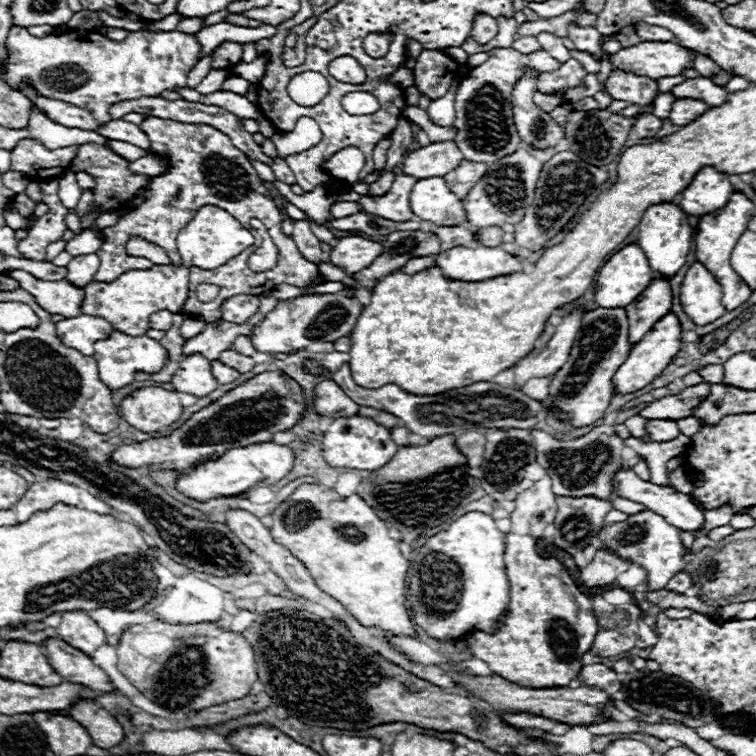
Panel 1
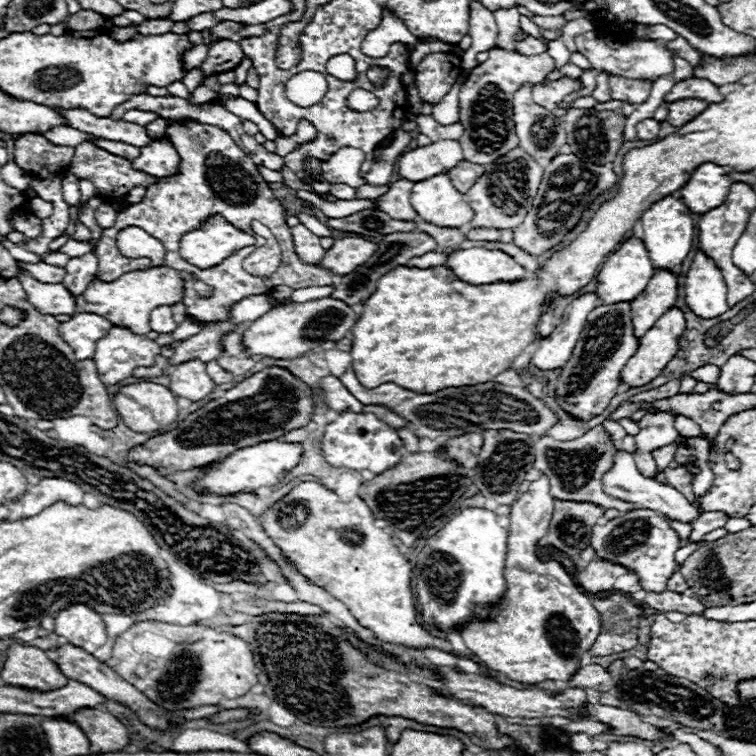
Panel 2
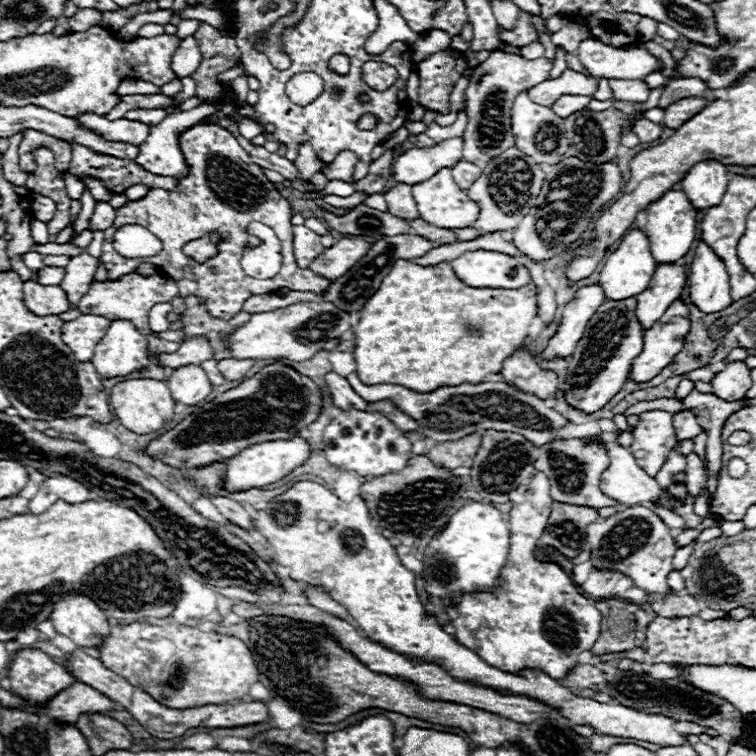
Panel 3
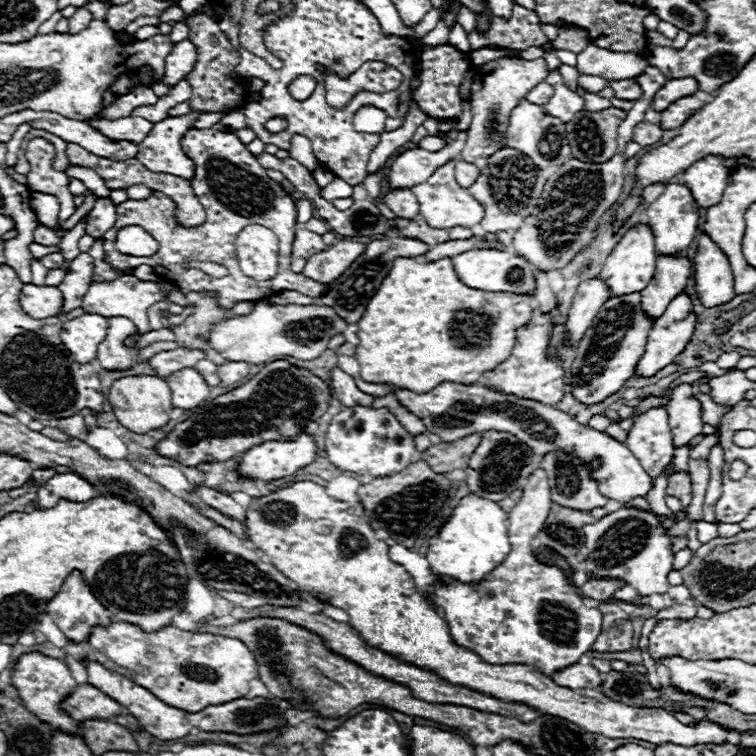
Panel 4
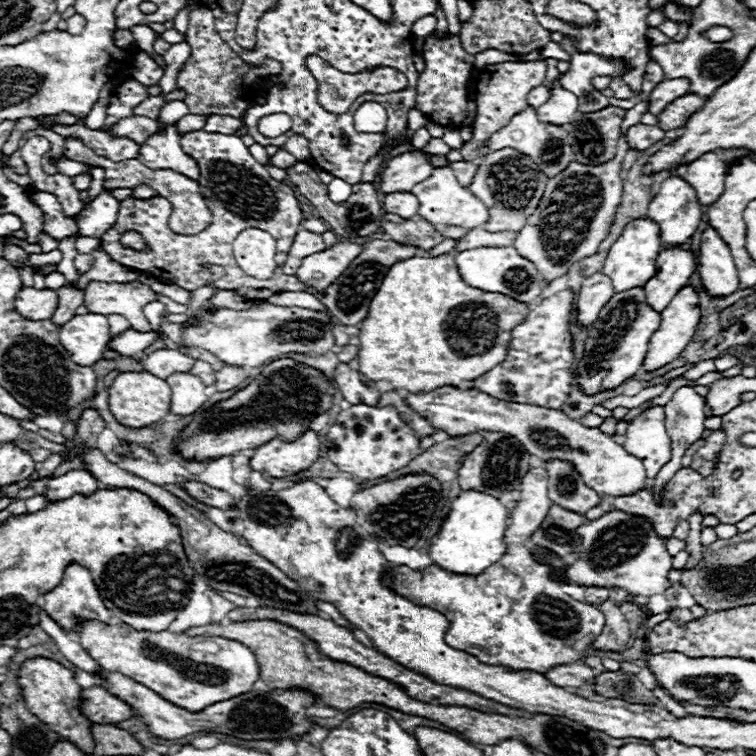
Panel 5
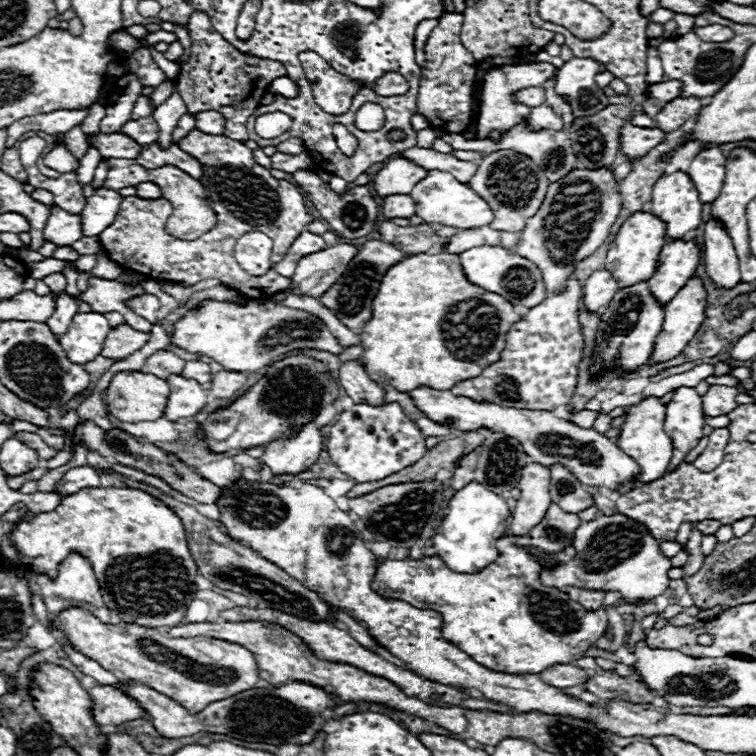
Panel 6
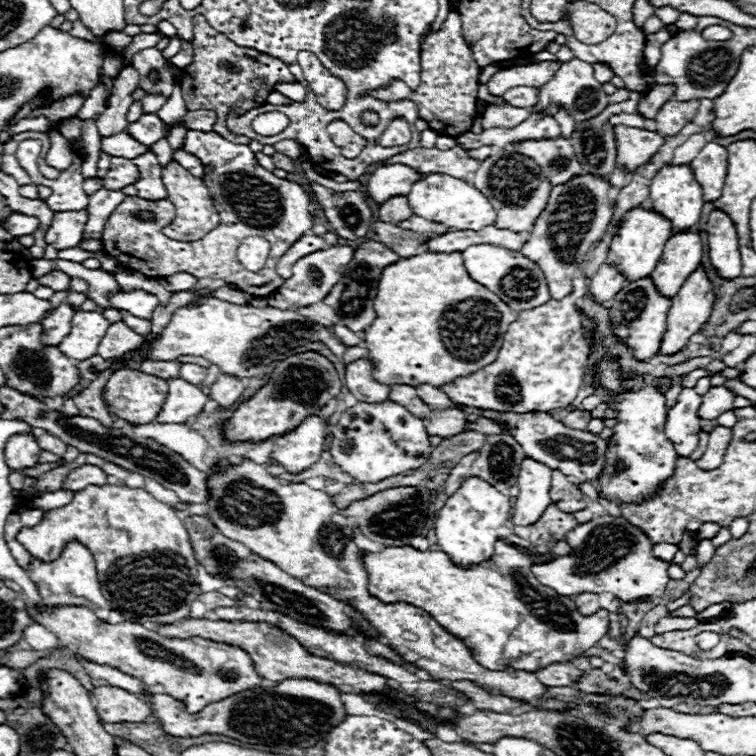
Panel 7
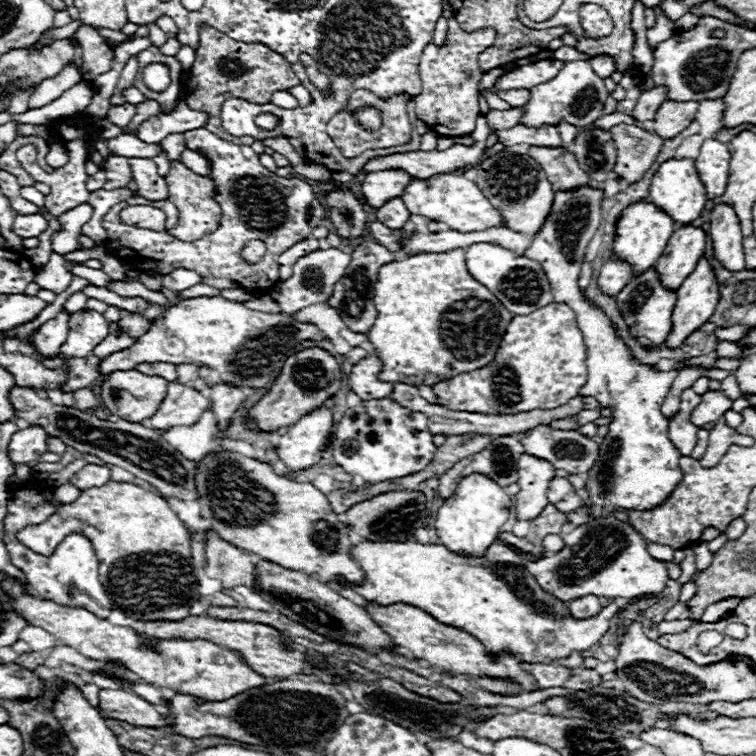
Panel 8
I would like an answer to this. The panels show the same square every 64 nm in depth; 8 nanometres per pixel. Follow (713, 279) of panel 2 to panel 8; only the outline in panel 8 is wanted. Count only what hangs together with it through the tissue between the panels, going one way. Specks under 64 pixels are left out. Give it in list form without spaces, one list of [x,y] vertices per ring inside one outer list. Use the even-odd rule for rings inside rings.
[[[720,204],[712,210],[708,222],[708,234],[714,248],[714,258],[730,272],[744,270],[740,220],[730,206]]]

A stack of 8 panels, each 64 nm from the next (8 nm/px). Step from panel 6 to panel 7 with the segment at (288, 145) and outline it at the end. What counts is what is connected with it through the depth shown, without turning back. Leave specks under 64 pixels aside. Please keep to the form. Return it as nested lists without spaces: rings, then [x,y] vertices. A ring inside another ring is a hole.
[[[282,140],[282,142],[274,144],[274,148],[276,148],[276,152],[282,152],[282,154],[286,154],[292,160],[296,160],[302,154],[302,146],[296,144],[294,140]]]

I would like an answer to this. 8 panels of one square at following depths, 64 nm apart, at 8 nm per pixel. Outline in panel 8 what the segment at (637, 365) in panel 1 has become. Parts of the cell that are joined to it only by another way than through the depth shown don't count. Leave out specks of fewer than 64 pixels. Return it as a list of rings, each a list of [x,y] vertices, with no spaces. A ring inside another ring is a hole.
[[[700,258],[696,270],[682,282],[676,292],[672,310],[672,330],[666,338],[668,348],[678,348],[714,314],[718,304],[718,282],[706,258]]]

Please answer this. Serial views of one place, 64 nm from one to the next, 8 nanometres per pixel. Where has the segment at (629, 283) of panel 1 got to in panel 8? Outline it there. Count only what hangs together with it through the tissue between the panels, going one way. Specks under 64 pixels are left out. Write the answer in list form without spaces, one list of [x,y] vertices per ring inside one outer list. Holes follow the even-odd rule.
[[[636,202],[624,210],[624,214],[620,216],[620,222],[616,224],[616,238],[612,242],[612,258],[626,260],[632,266],[634,276],[640,276],[642,272],[646,272],[648,268],[656,264],[656,260],[662,256],[666,248],[668,238],[674,234],[676,228],[678,224],[674,224],[672,218],[668,218],[668,214],[664,214],[656,206],[646,202]]]

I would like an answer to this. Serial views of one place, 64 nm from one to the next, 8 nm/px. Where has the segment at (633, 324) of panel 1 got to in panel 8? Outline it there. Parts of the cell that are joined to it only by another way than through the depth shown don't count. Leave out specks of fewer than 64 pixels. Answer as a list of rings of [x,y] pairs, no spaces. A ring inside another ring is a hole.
[[[682,226],[672,234],[664,254],[660,256],[660,262],[656,262],[654,266],[666,290],[676,292],[680,288],[684,278],[692,274],[694,266],[702,258],[704,246],[706,246],[706,232],[702,228]]]

